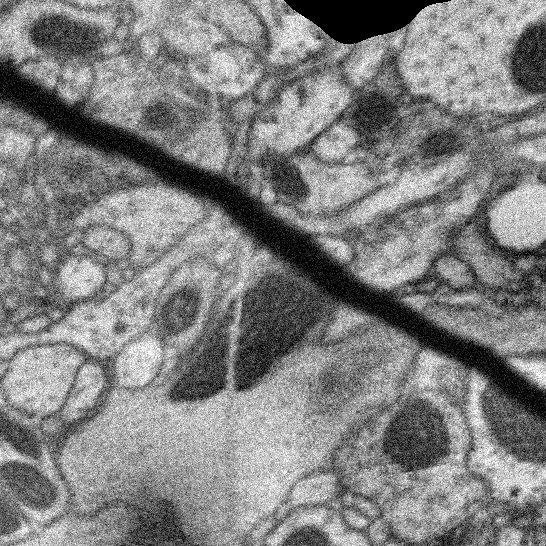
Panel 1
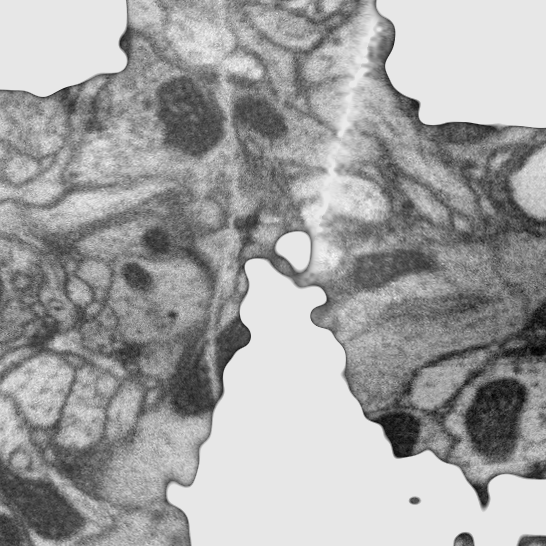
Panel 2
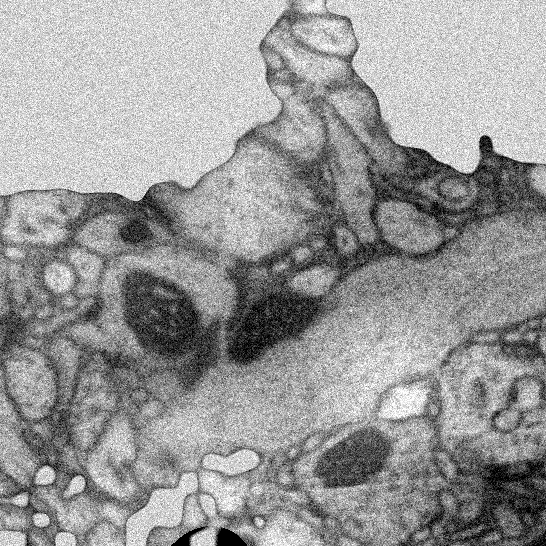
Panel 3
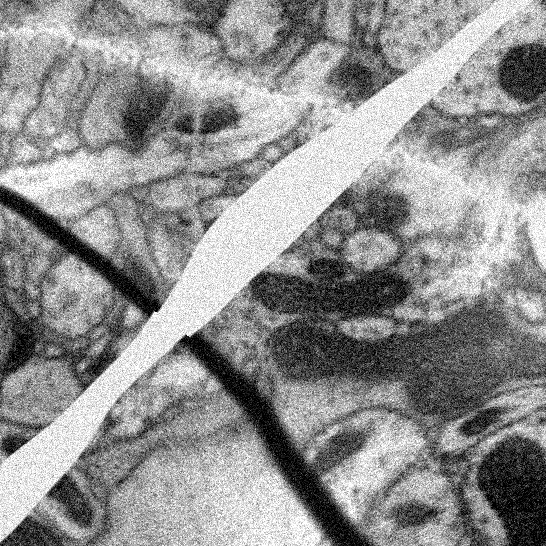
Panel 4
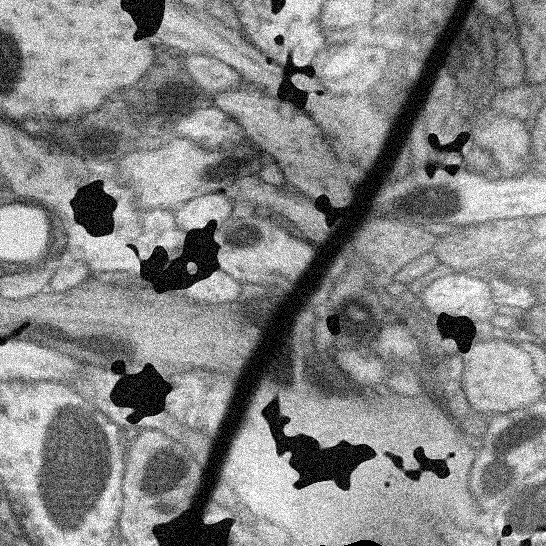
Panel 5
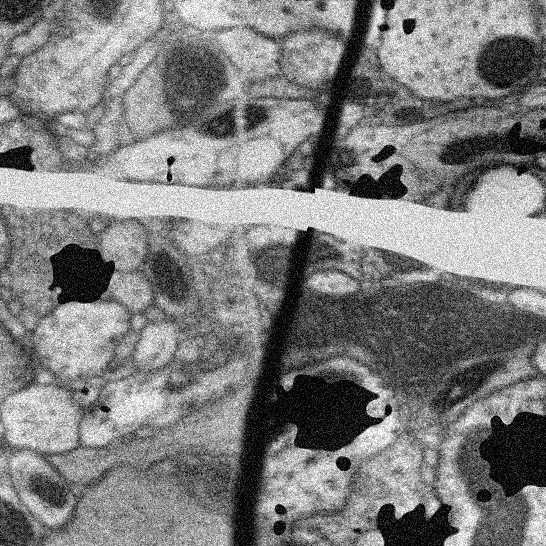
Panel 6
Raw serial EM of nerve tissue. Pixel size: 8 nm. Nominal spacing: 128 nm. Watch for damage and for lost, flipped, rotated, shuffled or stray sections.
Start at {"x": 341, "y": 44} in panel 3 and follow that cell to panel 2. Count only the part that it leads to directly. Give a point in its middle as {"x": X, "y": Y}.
{"x": 284, "y": 28}

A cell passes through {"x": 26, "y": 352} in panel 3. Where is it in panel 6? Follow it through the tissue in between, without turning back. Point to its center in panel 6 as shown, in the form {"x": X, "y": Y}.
{"x": 41, "y": 418}

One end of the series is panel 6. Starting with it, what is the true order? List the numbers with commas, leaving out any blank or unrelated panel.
6, 4, 5, 1, 2, 3

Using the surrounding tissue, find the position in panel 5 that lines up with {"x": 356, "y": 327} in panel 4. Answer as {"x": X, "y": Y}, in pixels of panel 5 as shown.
{"x": 215, "y": 284}

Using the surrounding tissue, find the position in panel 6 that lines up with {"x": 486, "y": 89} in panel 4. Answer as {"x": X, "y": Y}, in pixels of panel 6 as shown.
{"x": 466, "y": 73}

